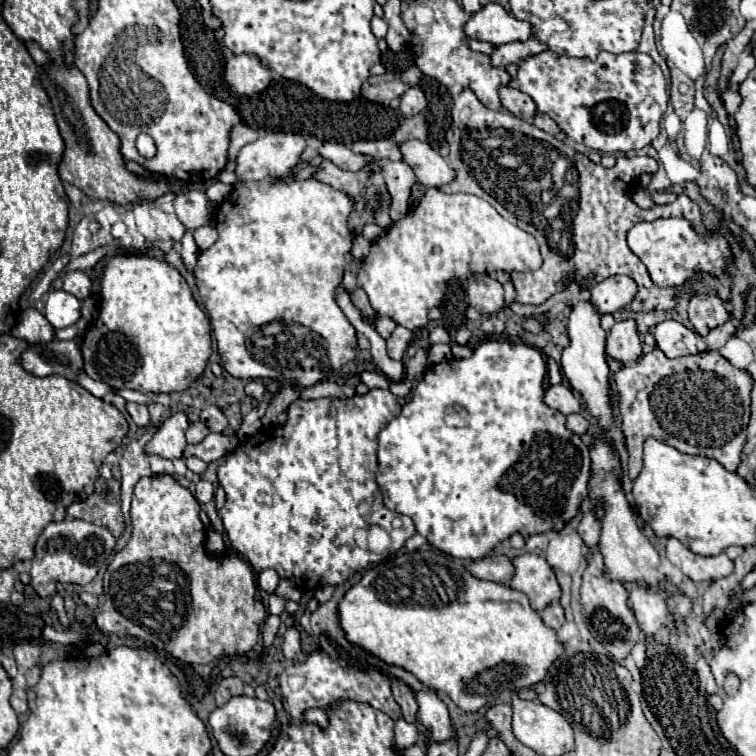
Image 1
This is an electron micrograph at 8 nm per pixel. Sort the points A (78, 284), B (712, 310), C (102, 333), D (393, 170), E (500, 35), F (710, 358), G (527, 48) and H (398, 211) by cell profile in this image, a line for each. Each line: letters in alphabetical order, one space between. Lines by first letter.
A
B
C
D H
E
F
G

